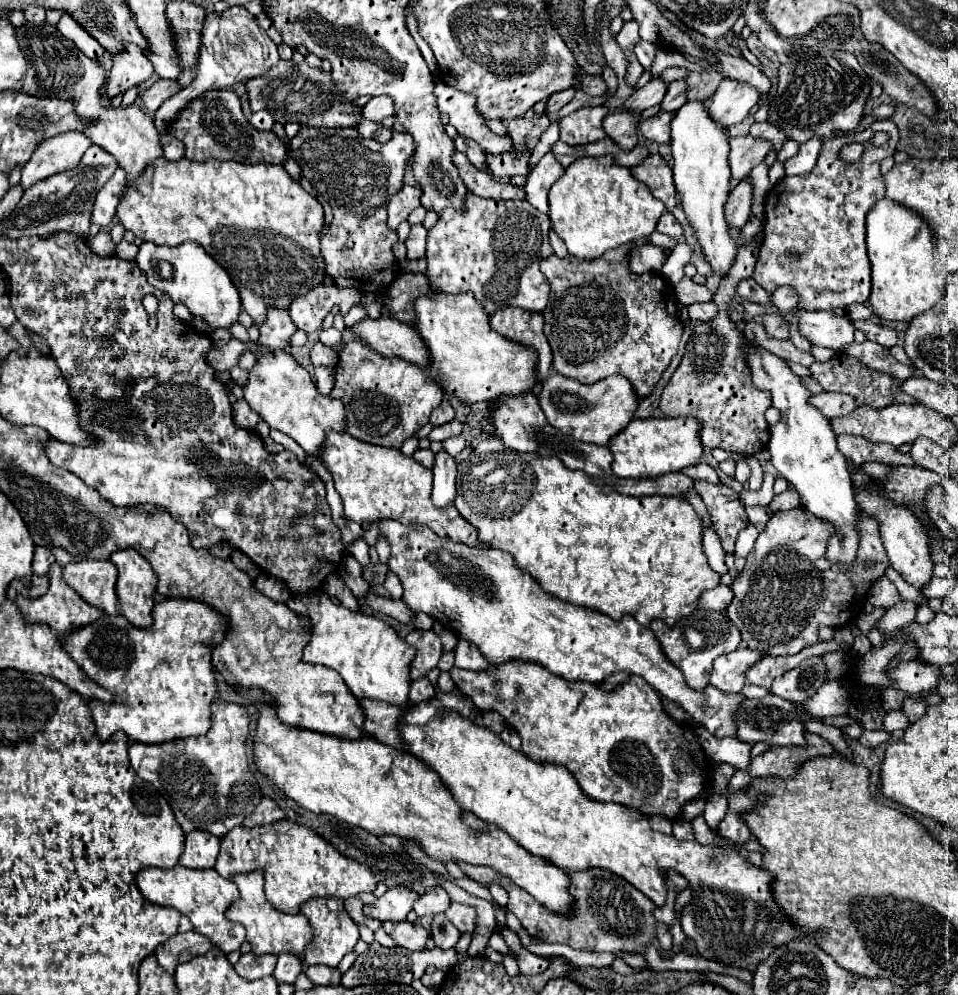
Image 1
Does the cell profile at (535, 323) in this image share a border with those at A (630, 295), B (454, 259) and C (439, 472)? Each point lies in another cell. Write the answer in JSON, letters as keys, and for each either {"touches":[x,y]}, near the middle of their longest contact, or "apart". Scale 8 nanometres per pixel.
{"A":{"touches":[547,341]},"B":{"touches":[517,306]},"C":"apart"}

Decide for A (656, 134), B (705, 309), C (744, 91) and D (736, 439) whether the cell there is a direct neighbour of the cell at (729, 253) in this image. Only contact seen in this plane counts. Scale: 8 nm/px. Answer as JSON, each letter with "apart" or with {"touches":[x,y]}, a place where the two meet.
{"A":{"touches":[669,127]},"B":"apart","C":{"touches":[714,120]},"D":{"touches":[734,261]}}

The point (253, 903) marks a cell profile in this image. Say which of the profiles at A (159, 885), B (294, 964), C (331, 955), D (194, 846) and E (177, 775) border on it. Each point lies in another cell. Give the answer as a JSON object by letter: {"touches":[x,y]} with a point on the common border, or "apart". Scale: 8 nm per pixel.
{"A":{"touches":[230,905]},"B":{"touches":[292,954]},"C":{"touches":[312,932]},"D":"apart","E":"apart"}

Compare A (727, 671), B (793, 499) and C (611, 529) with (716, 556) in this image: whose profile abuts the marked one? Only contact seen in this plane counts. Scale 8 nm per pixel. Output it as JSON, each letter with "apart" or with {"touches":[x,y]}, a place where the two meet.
{"A":"apart","B":"apart","C":{"touches":[706,555]}}

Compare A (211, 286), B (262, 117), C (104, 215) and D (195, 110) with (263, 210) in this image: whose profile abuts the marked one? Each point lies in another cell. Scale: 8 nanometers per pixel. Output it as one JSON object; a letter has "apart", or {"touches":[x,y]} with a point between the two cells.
{"A":{"touches":[210,256]},"B":"apart","C":{"touches":[121,198]},"D":{"touches":[232,160]}}

